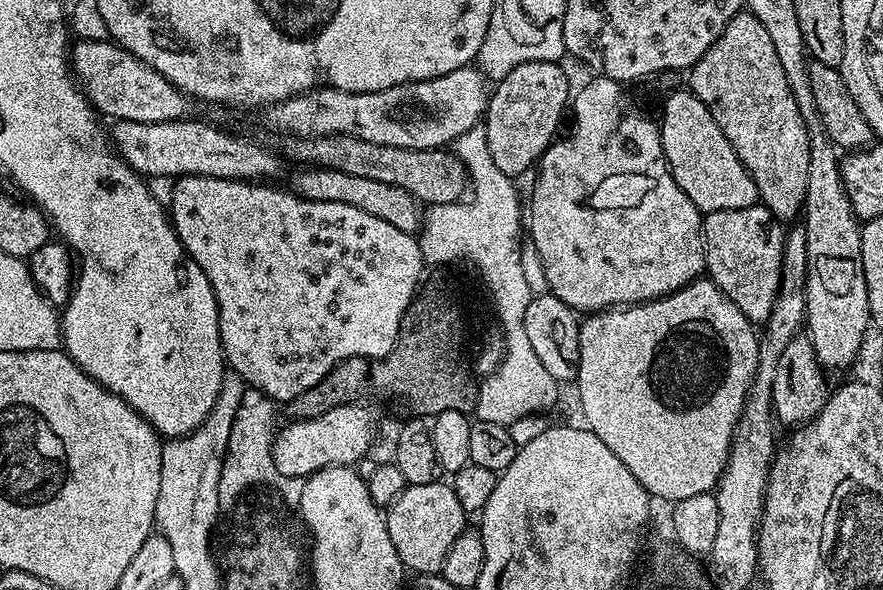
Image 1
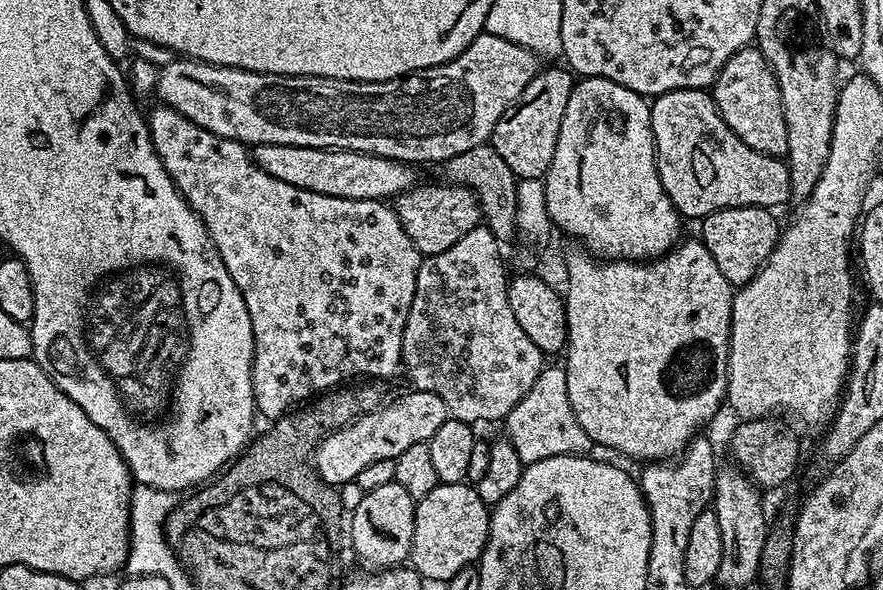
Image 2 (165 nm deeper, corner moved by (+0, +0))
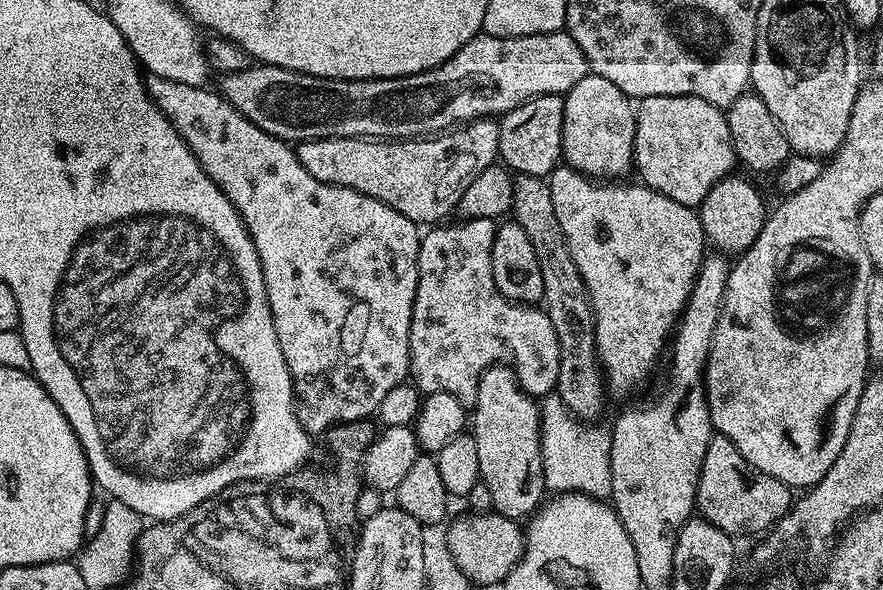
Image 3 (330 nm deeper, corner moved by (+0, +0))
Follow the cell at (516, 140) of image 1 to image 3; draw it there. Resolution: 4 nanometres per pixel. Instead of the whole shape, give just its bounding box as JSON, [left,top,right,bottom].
[499,96,564,177]

